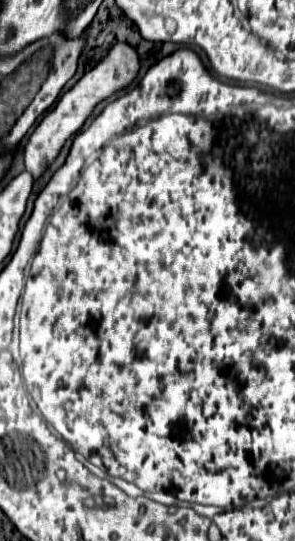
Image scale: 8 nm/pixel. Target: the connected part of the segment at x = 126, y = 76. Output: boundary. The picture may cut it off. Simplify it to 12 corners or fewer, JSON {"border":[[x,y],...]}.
{"border":[[117,42],[39,122],[25,170],[39,178],[95,106],[139,72]]}

